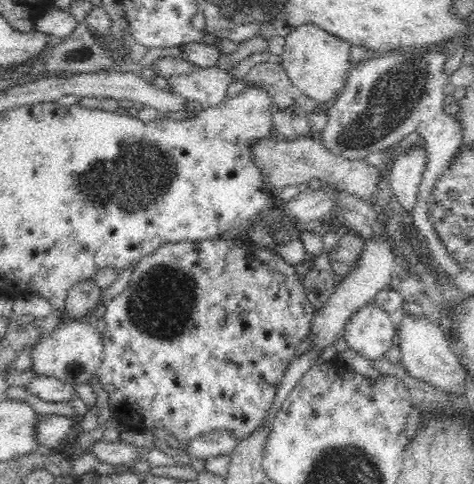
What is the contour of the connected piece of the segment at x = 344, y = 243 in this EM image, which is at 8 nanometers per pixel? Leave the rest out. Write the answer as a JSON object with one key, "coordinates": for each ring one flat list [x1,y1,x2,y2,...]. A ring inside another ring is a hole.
{"coordinates":[[342,232,340,241,328,252,331,259,333,274,343,278,356,267,356,260,363,252,365,242,358,235]]}

